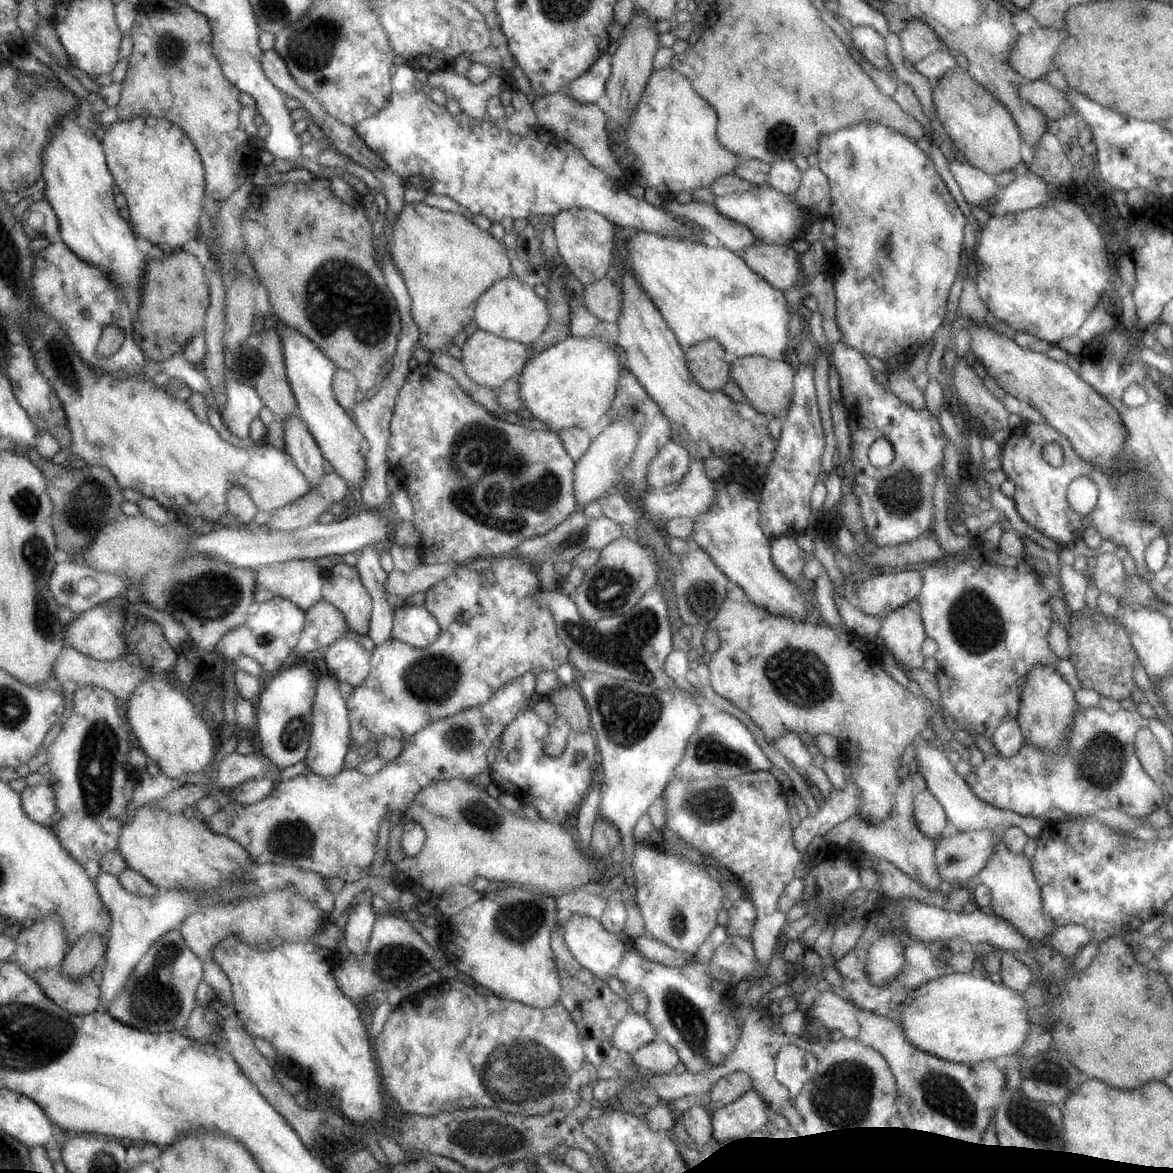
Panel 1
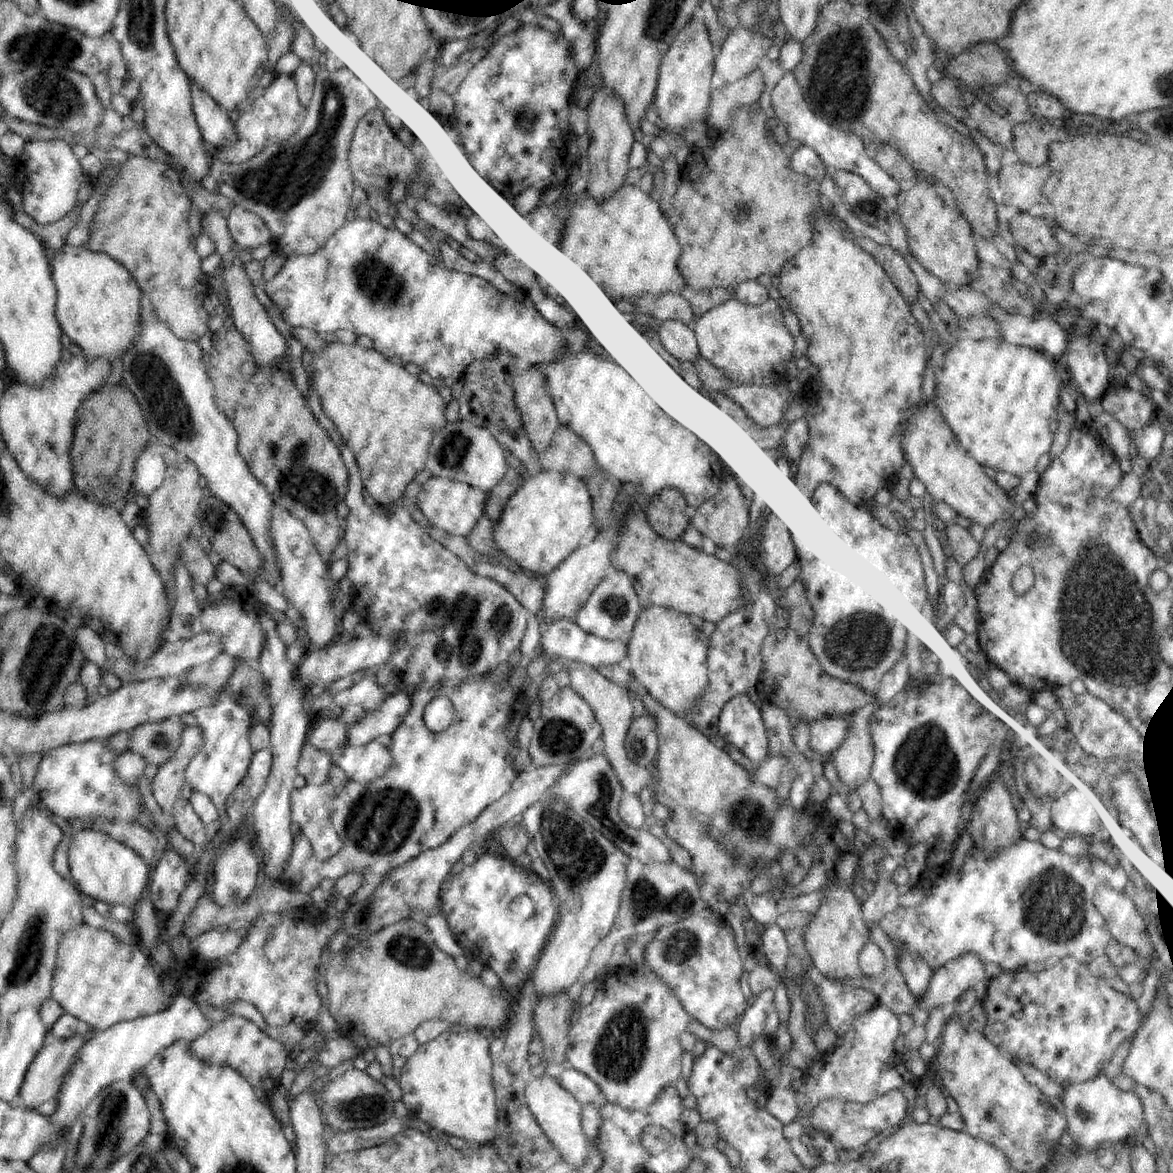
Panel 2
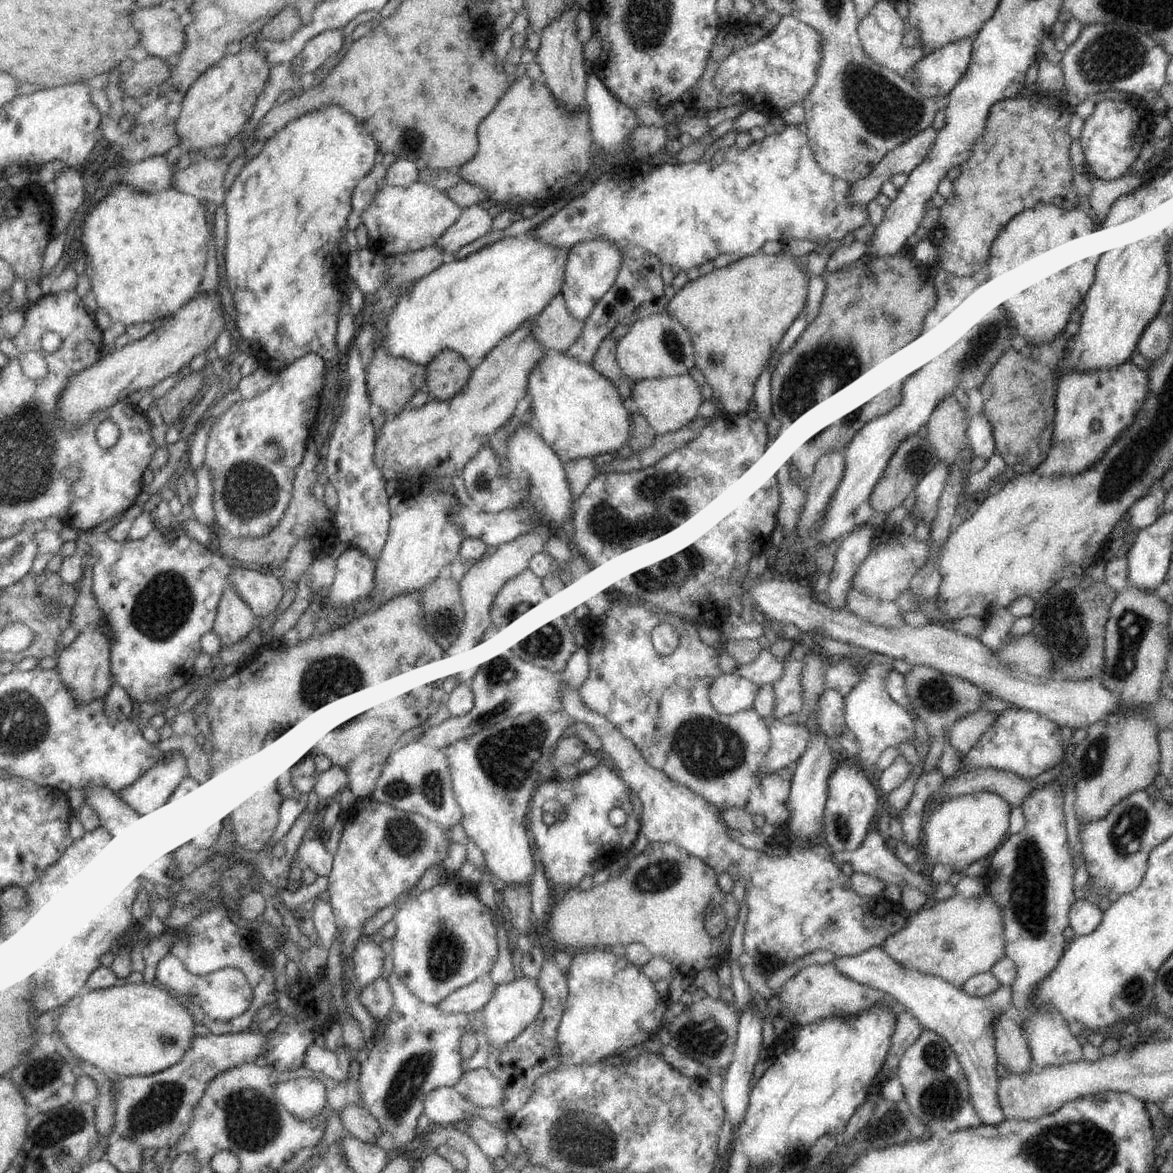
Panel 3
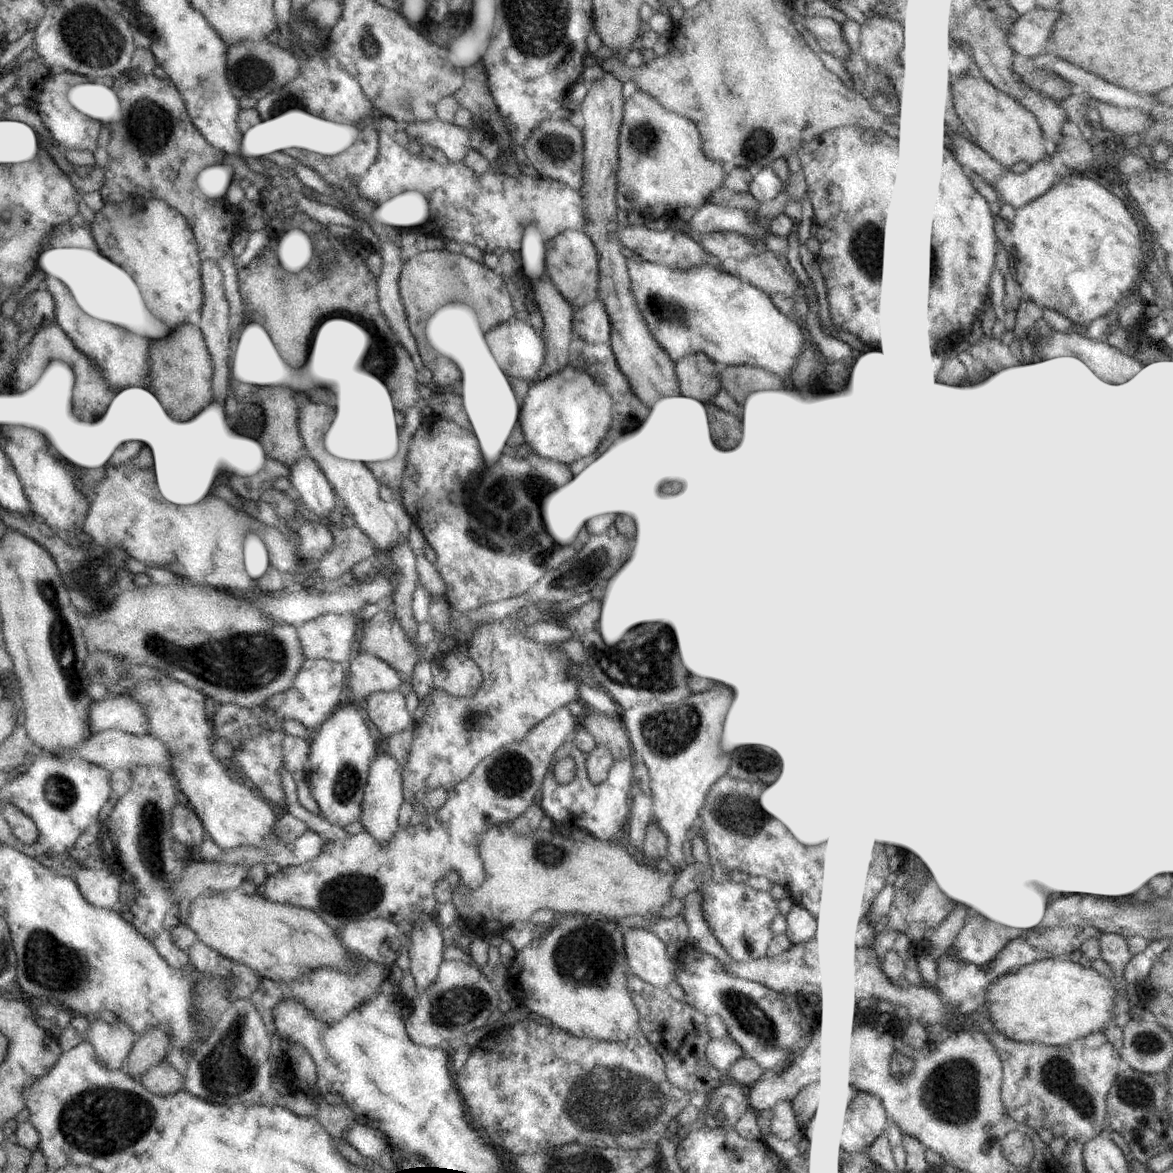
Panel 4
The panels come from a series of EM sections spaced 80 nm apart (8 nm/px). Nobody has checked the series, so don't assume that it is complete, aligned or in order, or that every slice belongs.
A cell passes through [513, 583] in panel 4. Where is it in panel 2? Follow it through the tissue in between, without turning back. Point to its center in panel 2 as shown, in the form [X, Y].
[459, 624]

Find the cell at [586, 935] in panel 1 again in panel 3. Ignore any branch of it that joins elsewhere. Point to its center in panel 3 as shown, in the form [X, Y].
[511, 1007]

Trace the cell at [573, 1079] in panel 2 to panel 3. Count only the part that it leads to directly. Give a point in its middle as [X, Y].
[470, 999]

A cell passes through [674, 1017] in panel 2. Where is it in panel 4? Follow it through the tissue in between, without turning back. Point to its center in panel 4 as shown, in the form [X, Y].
[740, 919]

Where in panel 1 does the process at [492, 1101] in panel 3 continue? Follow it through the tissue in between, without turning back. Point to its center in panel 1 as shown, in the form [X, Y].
[634, 1031]

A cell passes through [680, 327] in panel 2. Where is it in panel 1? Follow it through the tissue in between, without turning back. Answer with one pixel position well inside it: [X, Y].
[731, 235]

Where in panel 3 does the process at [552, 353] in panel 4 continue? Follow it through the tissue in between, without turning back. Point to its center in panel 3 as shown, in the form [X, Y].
[604, 361]

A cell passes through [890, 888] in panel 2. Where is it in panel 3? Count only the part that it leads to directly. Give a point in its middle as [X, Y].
[196, 762]

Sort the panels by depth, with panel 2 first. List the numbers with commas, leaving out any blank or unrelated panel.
2, 3, 1, 4

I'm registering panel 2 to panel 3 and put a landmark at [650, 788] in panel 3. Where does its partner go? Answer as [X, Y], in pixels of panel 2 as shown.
[433, 869]

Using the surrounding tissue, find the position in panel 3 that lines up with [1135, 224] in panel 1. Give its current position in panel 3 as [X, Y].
[52, 194]

